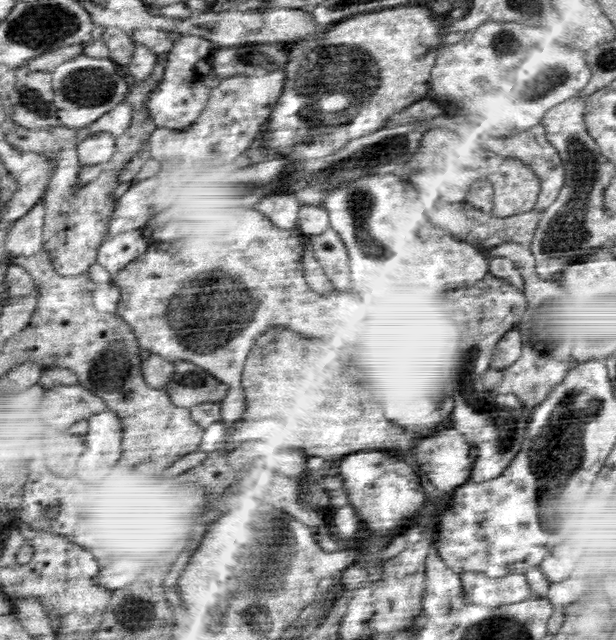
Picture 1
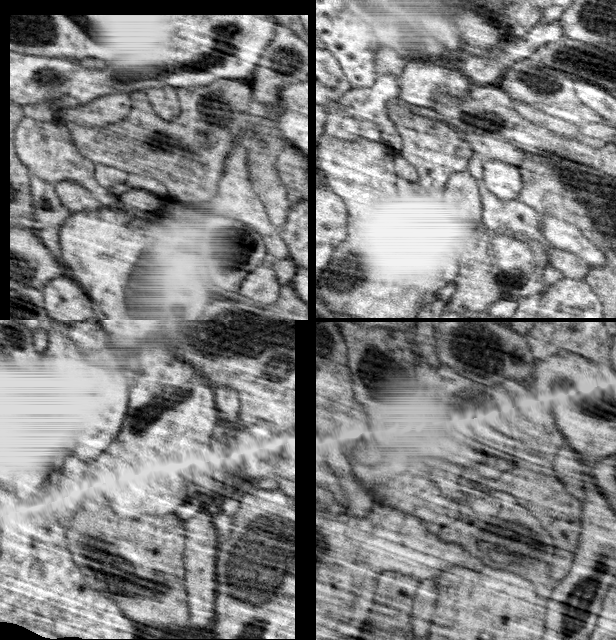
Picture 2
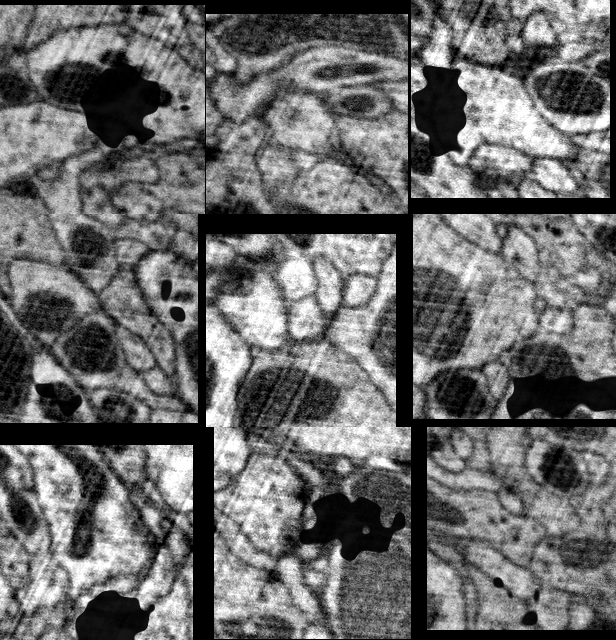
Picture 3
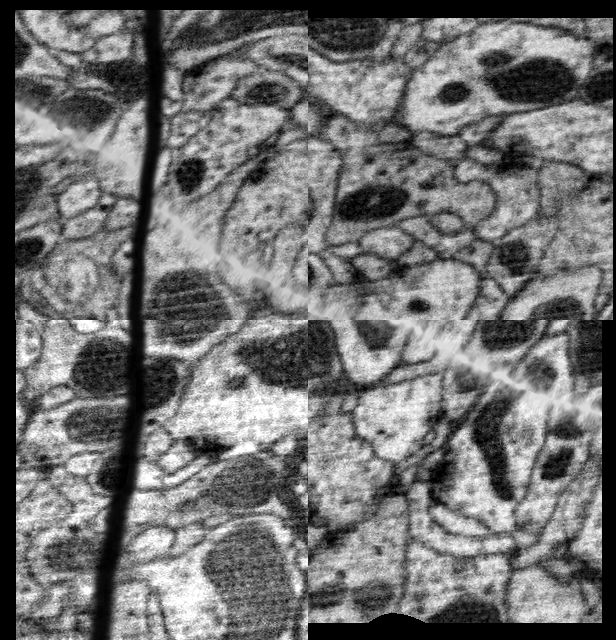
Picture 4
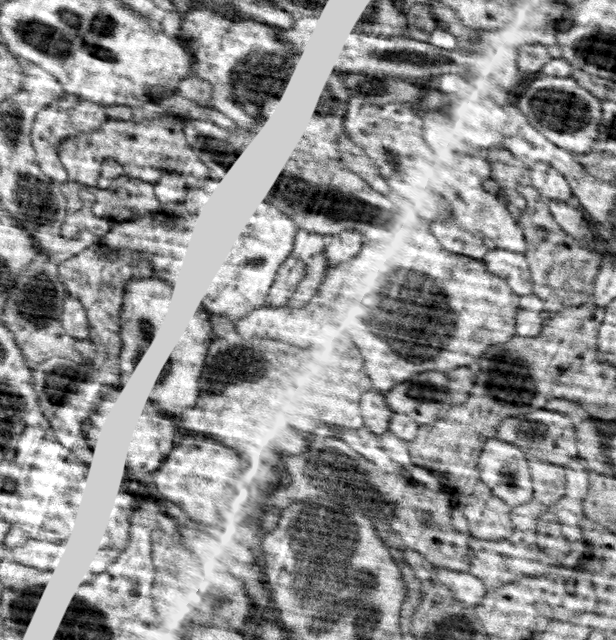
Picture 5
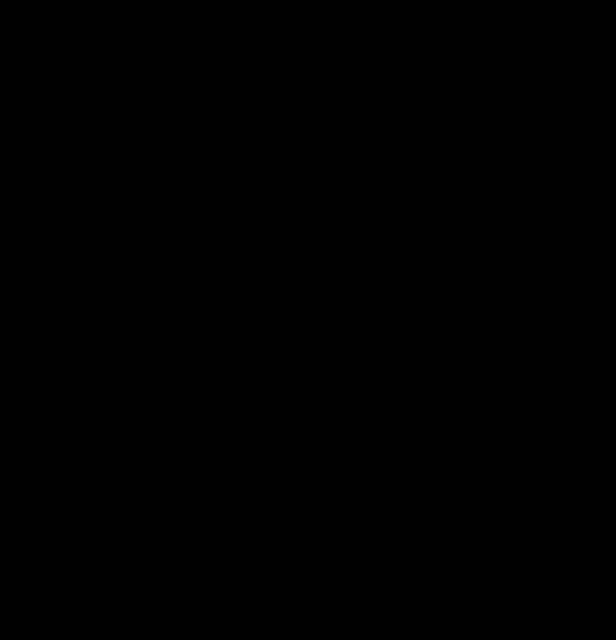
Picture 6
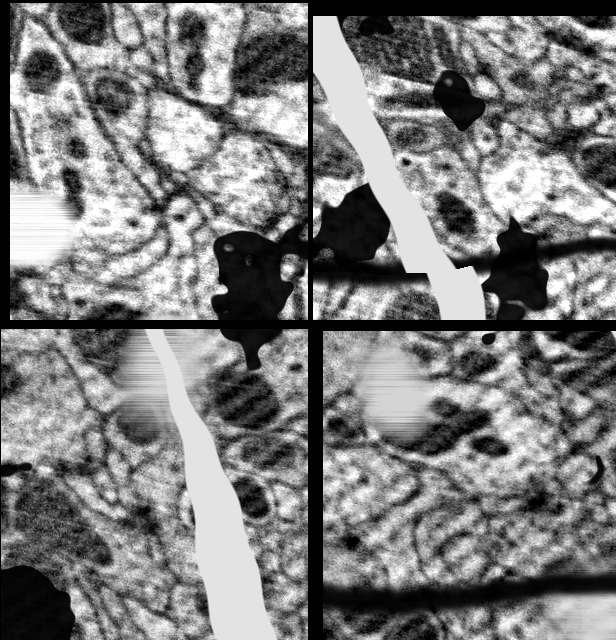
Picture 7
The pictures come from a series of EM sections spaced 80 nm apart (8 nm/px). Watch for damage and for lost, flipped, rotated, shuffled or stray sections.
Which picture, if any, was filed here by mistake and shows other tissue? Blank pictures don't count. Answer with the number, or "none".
none

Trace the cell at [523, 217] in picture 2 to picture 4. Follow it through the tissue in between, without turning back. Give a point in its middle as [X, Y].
[89, 221]

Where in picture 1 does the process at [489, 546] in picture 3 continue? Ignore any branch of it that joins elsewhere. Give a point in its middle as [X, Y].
[123, 571]

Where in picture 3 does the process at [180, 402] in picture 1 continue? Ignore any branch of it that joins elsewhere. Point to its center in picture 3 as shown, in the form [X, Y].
[459, 402]

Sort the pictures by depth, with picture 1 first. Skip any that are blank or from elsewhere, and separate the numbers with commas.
1, 5, 7, 3, 4, 2

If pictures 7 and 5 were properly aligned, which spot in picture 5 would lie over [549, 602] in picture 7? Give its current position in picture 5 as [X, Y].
[171, 259]

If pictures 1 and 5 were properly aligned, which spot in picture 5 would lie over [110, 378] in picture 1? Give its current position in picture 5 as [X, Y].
[506, 400]

